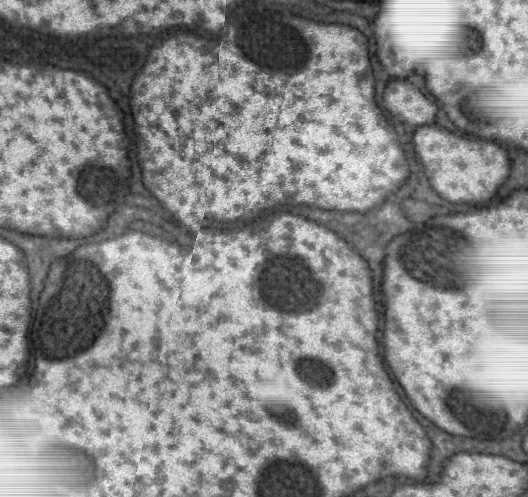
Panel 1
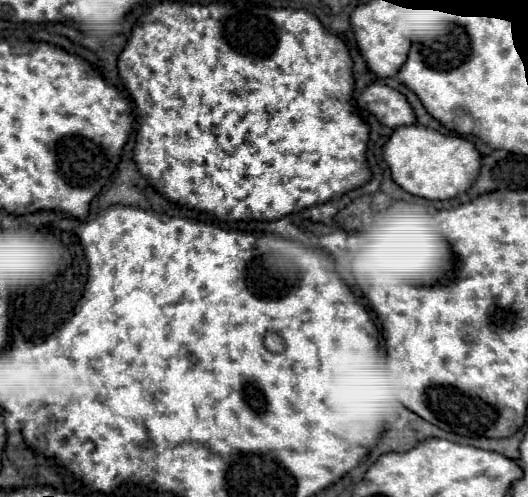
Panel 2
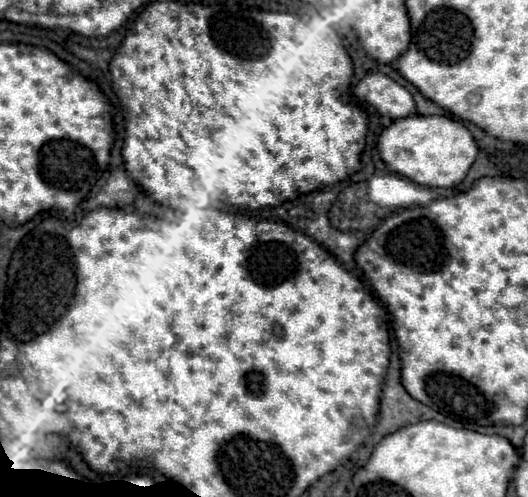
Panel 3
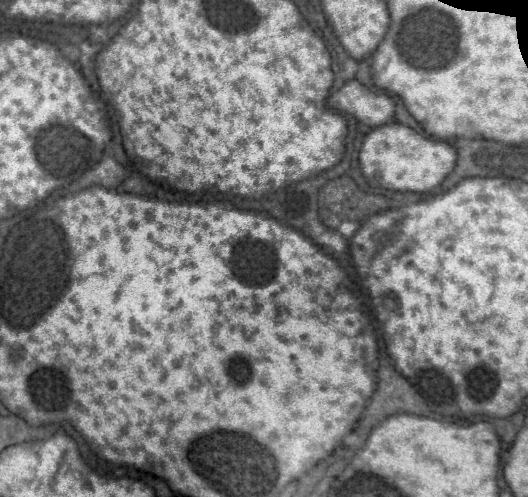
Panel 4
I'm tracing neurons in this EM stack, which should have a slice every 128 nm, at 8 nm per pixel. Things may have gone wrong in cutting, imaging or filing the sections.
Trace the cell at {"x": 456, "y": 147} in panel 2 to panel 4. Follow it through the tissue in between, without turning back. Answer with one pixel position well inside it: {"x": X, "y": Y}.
{"x": 394, "y": 157}

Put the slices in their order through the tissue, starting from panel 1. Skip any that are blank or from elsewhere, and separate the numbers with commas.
1, 2, 3, 4

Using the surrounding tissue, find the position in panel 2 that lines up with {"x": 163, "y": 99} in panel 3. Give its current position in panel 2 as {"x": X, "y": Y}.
{"x": 169, "y": 91}

